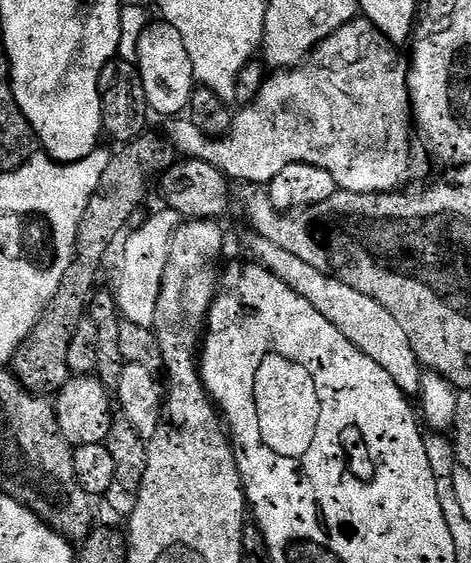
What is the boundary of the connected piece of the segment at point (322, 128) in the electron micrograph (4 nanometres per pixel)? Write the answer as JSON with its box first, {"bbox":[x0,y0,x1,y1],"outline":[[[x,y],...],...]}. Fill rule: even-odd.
{"bbox":[165,18,413,192],"outline":[[[365,18],[353,19],[345,26],[338,28],[333,34],[329,34],[329,38],[325,38],[316,46],[310,56],[302,64],[297,65],[296,68],[279,70],[274,74],[268,75],[255,101],[252,104],[242,105],[238,109],[239,112],[236,111],[234,113],[231,129],[227,131],[225,136],[216,138],[201,134],[201,130],[197,130],[197,126],[193,126],[193,122],[189,118],[172,119],[168,123],[171,125],[165,129],[166,135],[180,157],[188,160],[209,162],[209,166],[217,166],[224,172],[228,181],[244,180],[245,183],[251,184],[247,186],[266,186],[270,184],[273,178],[277,178],[277,174],[281,174],[281,170],[285,170],[285,166],[312,164],[313,166],[321,166],[321,170],[329,170],[329,174],[333,174],[335,179],[336,189],[344,192],[393,192],[402,189],[402,184],[406,182],[407,175],[411,172],[411,140],[413,144],[413,132],[409,127],[408,69],[405,67],[404,61],[403,64],[399,61],[399,56],[395,52],[398,52],[396,45],[385,39],[381,34],[381,30],[377,30],[377,26],[373,26],[373,22],[369,22]]]}

